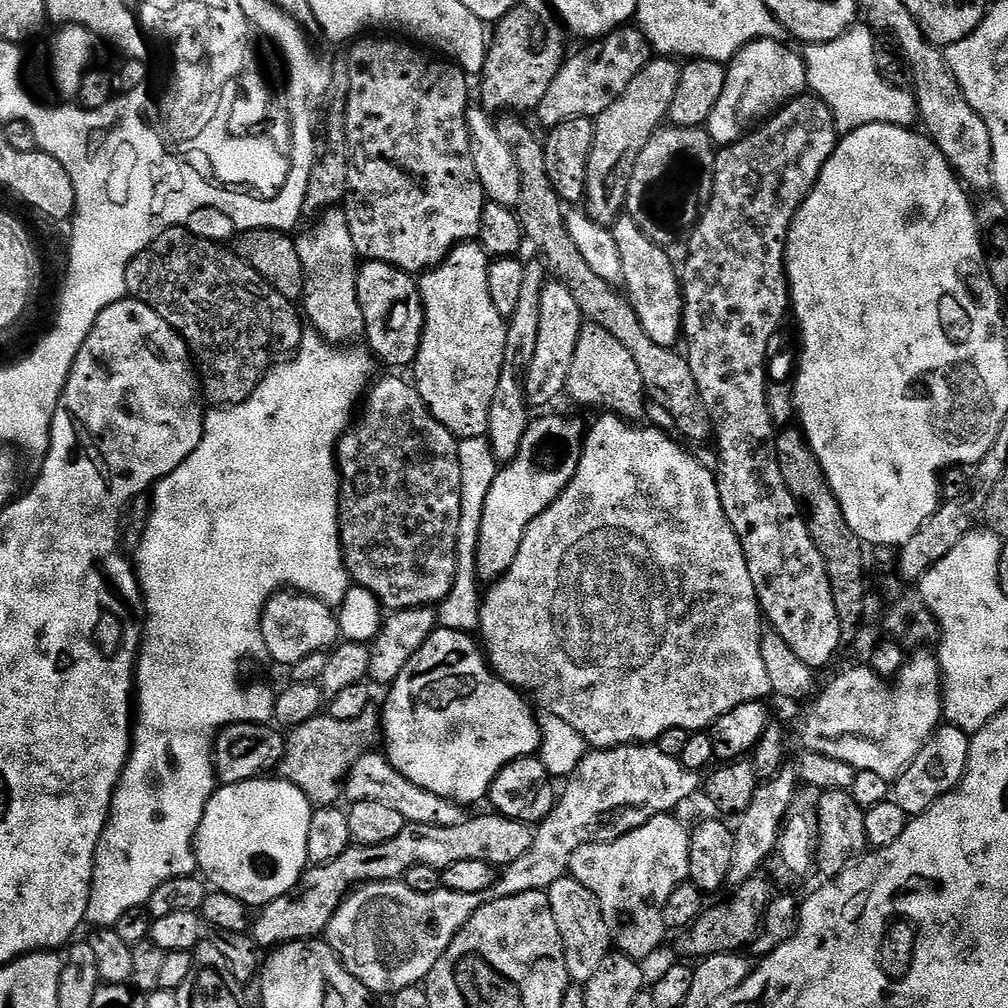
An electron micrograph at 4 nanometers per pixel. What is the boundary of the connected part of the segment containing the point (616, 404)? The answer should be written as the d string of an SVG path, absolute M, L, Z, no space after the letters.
M588 322L580 329L574 362L570 362L566 396L574 403L585 404L588 408L604 408L600 410L608 414L636 418L632 416L640 416L644 412L646 389L638 362L634 362L630 350L626 350L626 346L614 338L614 334Z

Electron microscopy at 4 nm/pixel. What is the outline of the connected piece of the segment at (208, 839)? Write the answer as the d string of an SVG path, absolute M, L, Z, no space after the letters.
M272 778L217 787L196 831L196 863L207 883L215 891L230 894L249 906L263 906L282 898L310 864L308 839L314 823L313 801L289 780L268 779Z

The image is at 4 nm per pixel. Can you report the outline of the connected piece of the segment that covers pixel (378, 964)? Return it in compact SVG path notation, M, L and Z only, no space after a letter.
M392 882L361 884L359 888L345 896L338 910L330 918L326 933L326 944L335 959L354 979L360 980L359 987L369 993L389 992L395 994L415 989L415 984L427 981L430 970L438 958L450 946L450 942L460 933L461 928L481 906L486 903L481 894L458 894L441 890L439 892L409 893L409 900L396 894L397 885Z

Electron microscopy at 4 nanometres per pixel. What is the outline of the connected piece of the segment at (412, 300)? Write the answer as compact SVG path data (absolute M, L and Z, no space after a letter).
M369 260L359 265L357 294L365 320L367 347L374 353L375 359L389 364L392 370L404 370L400 368L407 364L408 367L415 365L424 333L424 304L420 301L417 281L401 268Z

